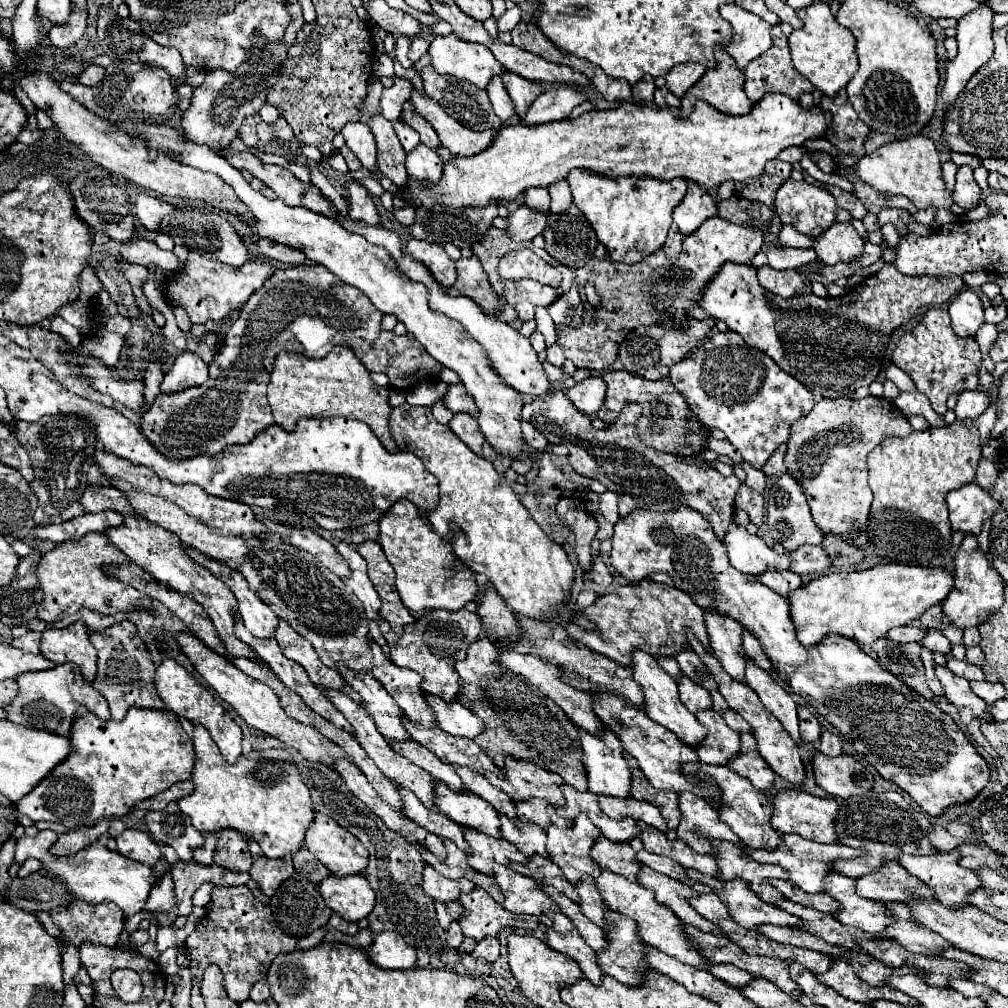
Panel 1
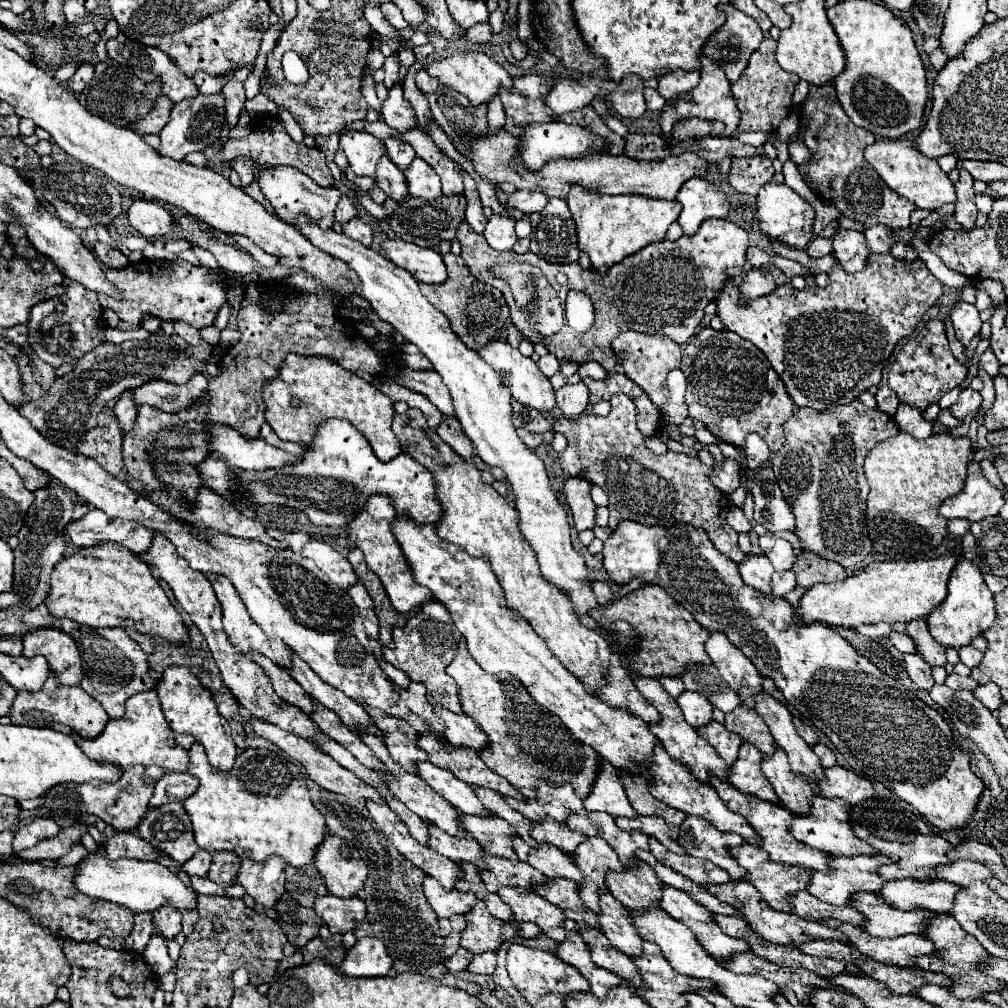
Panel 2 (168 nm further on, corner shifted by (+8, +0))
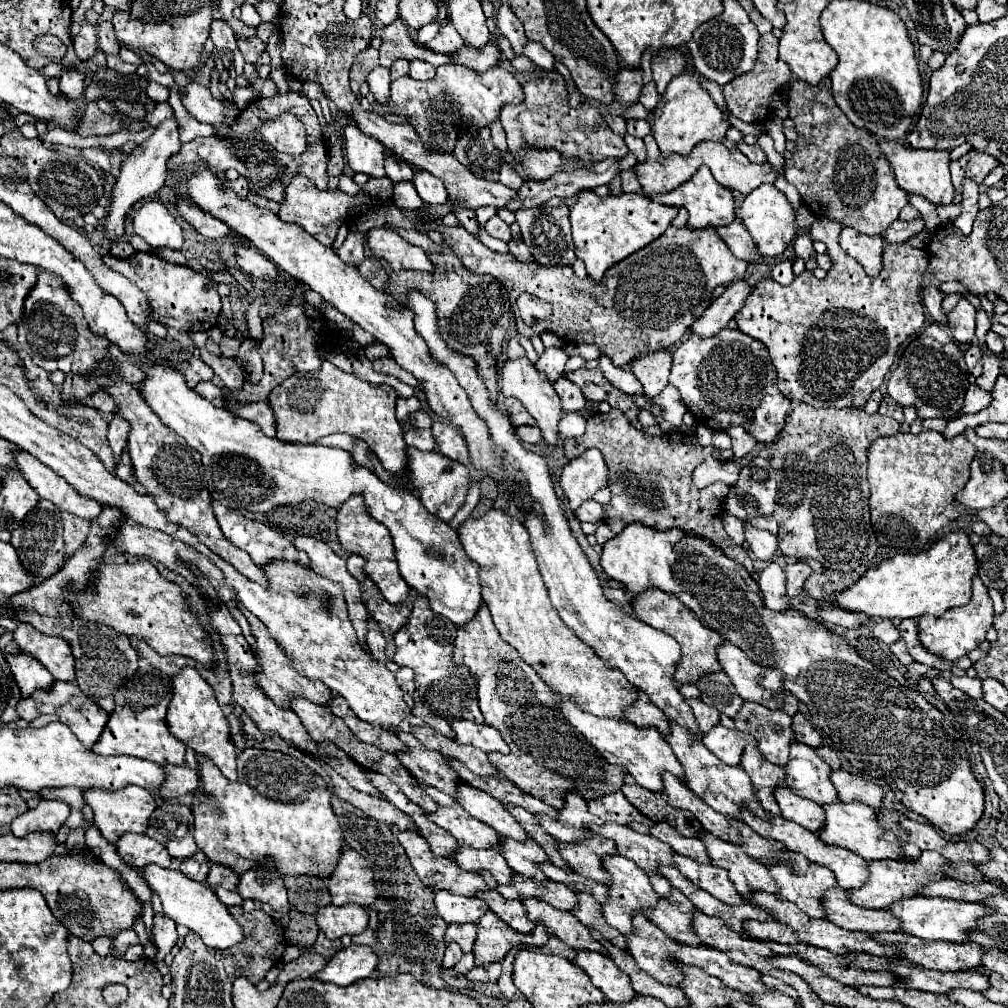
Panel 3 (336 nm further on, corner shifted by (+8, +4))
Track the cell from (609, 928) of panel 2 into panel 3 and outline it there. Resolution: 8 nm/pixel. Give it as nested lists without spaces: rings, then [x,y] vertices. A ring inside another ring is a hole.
[[[639,912],[633,916],[633,932],[625,938],[629,952],[633,954],[641,970],[645,970],[665,986],[681,984],[681,970],[677,968],[677,958],[673,956],[677,942],[673,938],[665,936],[665,932],[661,932]]]

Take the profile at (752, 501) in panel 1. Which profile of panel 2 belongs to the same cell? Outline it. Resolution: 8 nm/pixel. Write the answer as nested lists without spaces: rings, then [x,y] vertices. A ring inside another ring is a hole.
[[[731,504],[729,514],[727,514],[727,522],[737,532],[751,532],[751,522],[745,518],[745,514],[743,514],[743,510],[739,506]]]

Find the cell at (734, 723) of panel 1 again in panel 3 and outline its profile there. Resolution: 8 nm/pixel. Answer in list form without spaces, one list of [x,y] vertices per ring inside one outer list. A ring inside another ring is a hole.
[[[745,702],[735,718],[735,728],[753,734],[761,754],[777,766],[785,766],[789,760],[789,746],[795,740],[791,724],[793,718],[783,710],[769,710],[753,702]]]

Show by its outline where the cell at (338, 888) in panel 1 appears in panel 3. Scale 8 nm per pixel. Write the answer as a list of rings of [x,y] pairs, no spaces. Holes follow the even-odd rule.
[[[325,906],[317,912],[317,924],[329,940],[337,940],[345,934],[361,934],[367,928],[367,910],[363,906]]]

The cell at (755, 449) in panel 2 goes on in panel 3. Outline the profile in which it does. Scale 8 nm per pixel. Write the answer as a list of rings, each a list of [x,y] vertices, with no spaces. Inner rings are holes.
[[[729,426],[727,428],[727,434],[731,436],[731,450],[733,450],[733,454],[737,456],[737,458],[743,458],[743,456],[747,456],[749,452],[753,452],[753,448],[757,446],[757,442],[755,442],[755,438],[751,436],[751,434],[747,434],[745,432],[745,428],[741,428],[741,426]]]

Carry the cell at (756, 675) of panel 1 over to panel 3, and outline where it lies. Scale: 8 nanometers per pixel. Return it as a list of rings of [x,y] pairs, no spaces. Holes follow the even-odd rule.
[[[793,742],[785,772],[787,772],[787,786],[797,796],[809,798],[819,806],[839,802],[837,790],[829,780],[831,768],[815,754],[811,746]]]

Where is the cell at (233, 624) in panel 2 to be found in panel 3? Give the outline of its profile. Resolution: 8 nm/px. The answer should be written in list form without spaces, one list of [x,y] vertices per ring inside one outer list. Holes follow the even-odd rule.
[[[241,608],[245,618],[251,624],[251,632],[257,638],[257,654],[255,660],[259,664],[259,672],[257,672],[257,684],[263,688],[263,692],[281,708],[291,708],[291,698],[307,698],[319,706],[329,706],[327,702],[333,698],[333,694],[329,692],[329,688],[325,688],[319,680],[309,680],[305,676],[301,676],[291,664],[289,658],[285,654],[285,650],[269,636],[265,624],[261,624],[261,620],[257,620],[253,614],[249,614],[245,608]]]

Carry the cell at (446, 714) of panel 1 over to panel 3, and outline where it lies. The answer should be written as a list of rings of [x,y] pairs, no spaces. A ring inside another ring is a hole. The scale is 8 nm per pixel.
[[[455,720],[455,722],[451,722],[451,726],[455,732],[455,740],[459,744],[467,744],[467,746],[479,748],[483,752],[501,752],[501,754],[509,752],[509,746],[501,740],[501,734],[487,724]]]

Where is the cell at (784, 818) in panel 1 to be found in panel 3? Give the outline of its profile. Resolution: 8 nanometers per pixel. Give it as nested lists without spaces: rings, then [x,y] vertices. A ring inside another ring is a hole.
[[[835,802],[835,804],[825,804],[825,826],[819,832],[821,840],[825,844],[833,844],[833,846],[841,846],[847,848],[851,852],[855,852],[857,856],[865,858],[867,862],[871,860],[917,860],[917,856],[921,856],[921,850],[915,844],[907,844],[901,842],[897,836],[893,836],[893,832],[881,828],[879,820],[877,820],[877,810],[869,808],[867,804],[861,802]]]

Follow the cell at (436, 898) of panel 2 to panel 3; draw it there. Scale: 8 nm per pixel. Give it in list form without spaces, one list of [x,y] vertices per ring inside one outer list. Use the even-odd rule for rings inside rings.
[[[435,890],[435,906],[447,924],[477,924],[477,920],[489,910],[489,906],[479,898],[467,898],[445,890]]]

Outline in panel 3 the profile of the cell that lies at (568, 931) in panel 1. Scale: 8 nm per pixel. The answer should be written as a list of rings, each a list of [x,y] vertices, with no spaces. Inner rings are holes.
[[[577,952],[575,964],[587,972],[591,982],[605,994],[611,1002],[629,1002],[633,1000],[635,990],[631,988],[629,976],[621,972],[609,956],[603,956],[599,952]]]

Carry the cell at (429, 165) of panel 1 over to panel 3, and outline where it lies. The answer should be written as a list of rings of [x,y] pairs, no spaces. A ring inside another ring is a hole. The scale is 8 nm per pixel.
[[[421,170],[413,178],[413,186],[427,204],[447,204],[447,192],[441,180],[437,180],[433,174],[427,170]]]

